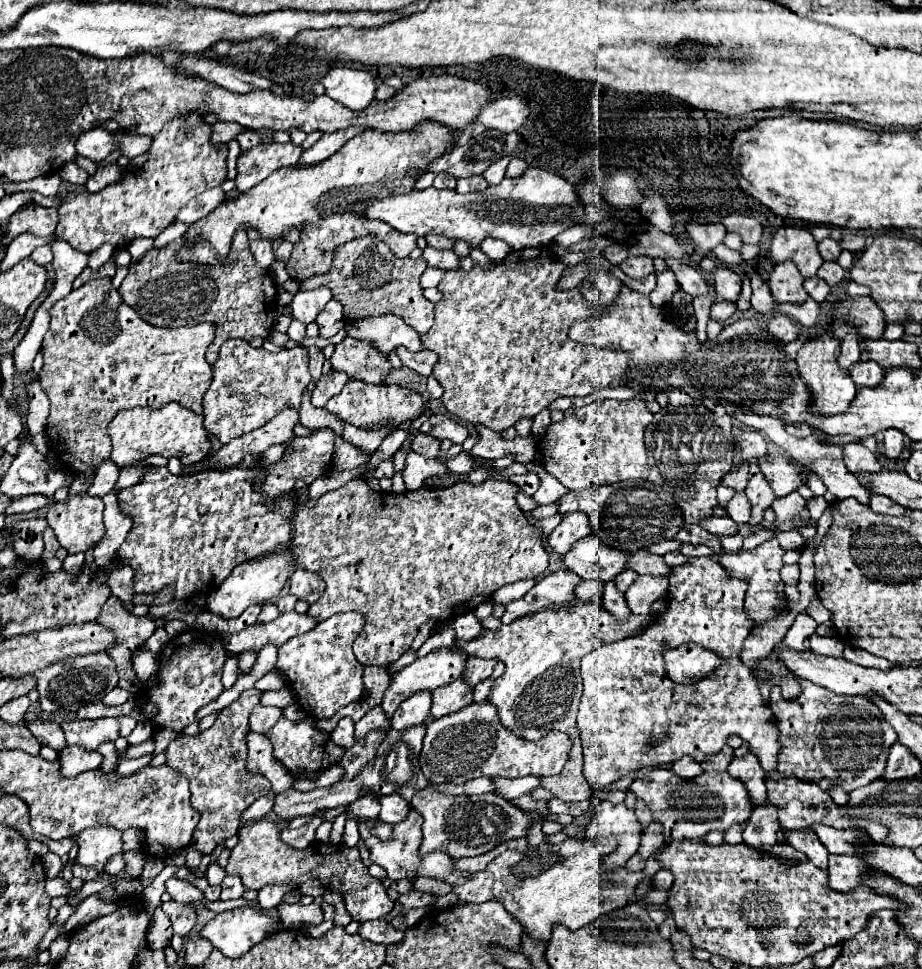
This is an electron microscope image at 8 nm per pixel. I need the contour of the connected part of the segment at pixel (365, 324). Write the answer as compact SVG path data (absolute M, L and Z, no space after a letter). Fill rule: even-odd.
M383 315L383 317L371 317L371 319L361 319L361 321L351 321L345 325L347 337L363 339L375 343L381 353L389 353L395 347L403 345L409 351L421 351L421 337L411 329L403 319L397 315Z

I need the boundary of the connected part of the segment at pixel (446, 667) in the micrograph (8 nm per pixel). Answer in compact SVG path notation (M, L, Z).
M437 649L437 651L431 651L427 653L425 657L419 657L415 663L411 663L409 667L405 667L403 671L395 673L387 691L385 691L385 697L383 697L383 711L387 715L387 719L391 719L395 715L395 709L399 707L399 703L403 703L405 699L409 699L413 693L419 693L419 691L433 691L437 687L445 687L447 683L453 683L455 679L463 677L465 673L465 663L467 663L467 657L465 655L459 655L459 653L453 653L451 649Z

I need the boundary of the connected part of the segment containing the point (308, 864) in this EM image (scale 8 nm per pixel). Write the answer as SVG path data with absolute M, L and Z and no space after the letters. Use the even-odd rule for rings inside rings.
M259 819L239 829L239 843L231 851L225 871L239 875L245 889L261 889L267 883L289 883L299 879L301 875L313 875L321 879L325 889L343 895L349 915L359 923L381 919L393 911L393 901L387 897L381 881L373 879L367 873L367 867L361 863L359 851L355 847L351 849L345 845L313 843L309 849L297 851L281 841L281 829L278 824L271 820Z

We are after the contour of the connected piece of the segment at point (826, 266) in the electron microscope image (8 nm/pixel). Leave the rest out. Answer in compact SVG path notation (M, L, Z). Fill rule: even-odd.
M825 261L823 265L821 265L821 269L819 269L819 273L817 273L817 277L821 277L827 285L837 285L837 283L841 283L843 281L843 277L845 277L845 271L839 267L839 263L835 263L835 261Z

